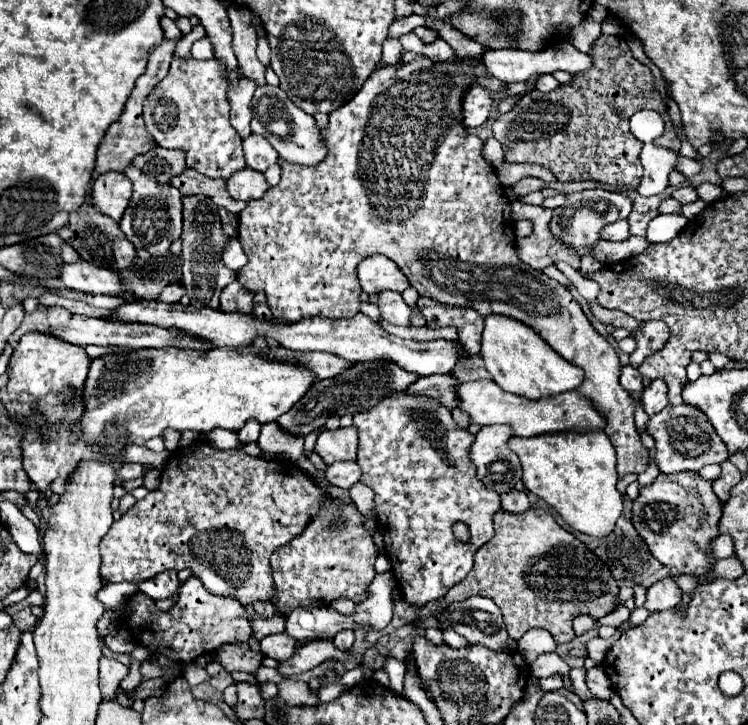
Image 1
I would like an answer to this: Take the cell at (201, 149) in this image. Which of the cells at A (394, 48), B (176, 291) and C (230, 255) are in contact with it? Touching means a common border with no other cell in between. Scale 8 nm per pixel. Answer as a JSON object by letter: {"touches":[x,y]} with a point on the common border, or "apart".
{"A":"apart","B":"apart","C":"apart"}

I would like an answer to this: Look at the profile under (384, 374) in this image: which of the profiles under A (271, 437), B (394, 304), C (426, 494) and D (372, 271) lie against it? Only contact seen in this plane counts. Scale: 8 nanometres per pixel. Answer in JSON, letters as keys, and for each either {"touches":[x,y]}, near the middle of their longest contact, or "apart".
{"A":{"touches":[286,432]},"B":"apart","C":{"touches":[378,403]},"D":"apart"}

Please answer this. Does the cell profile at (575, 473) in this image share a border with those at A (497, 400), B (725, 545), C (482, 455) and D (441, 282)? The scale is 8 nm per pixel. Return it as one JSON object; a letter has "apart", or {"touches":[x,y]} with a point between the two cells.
{"A":{"touches":[558,431]},"B":"apart","C":{"touches":[516,455]},"D":{"touches":[614,451]}}

